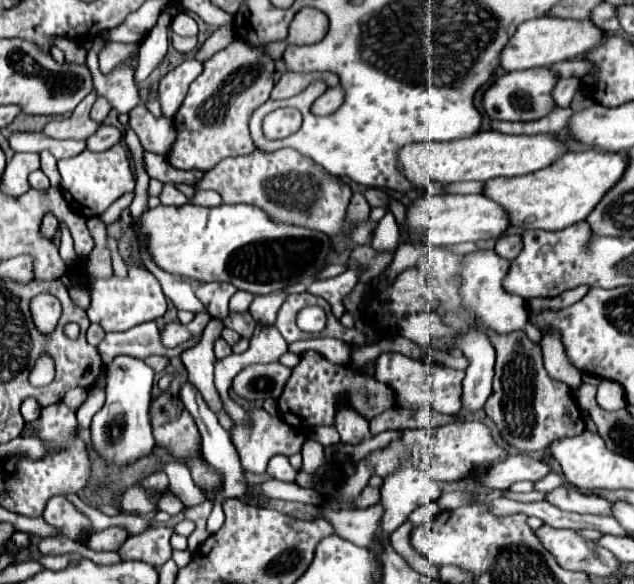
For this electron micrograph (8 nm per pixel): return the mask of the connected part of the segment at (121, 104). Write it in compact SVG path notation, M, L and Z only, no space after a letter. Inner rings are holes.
M101 37L94 39L93 46L87 54L86 64L93 74L93 84L95 84L97 96L109 98L109 102L113 102L113 108L119 114L127 114L135 106L139 106L143 100L133 82L133 70L129 70L129 66L119 66L113 74L109 74L109 78L105 78L101 74L98 69L96 51L102 49L105 42Z

